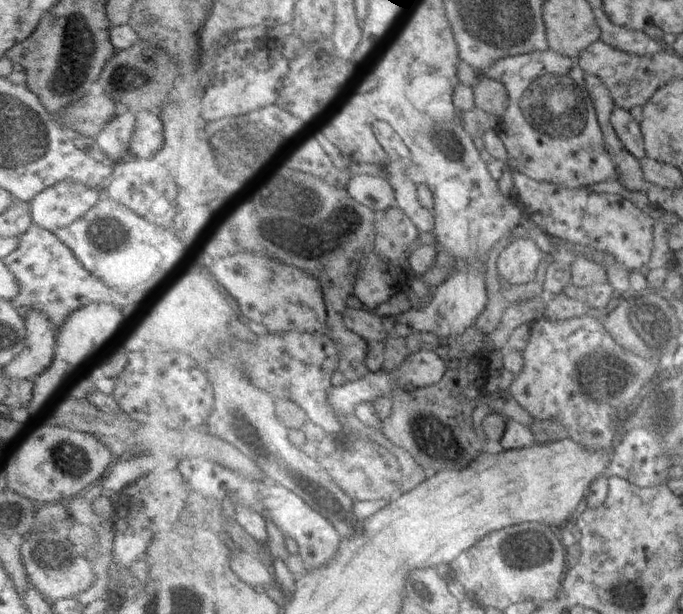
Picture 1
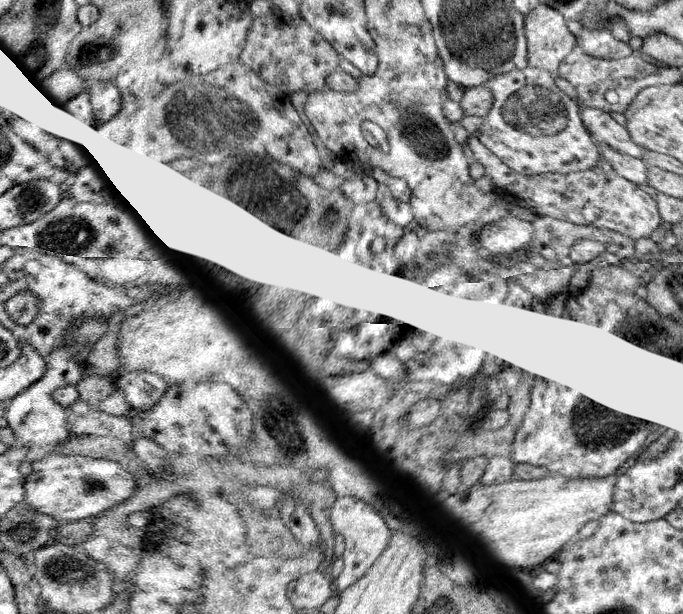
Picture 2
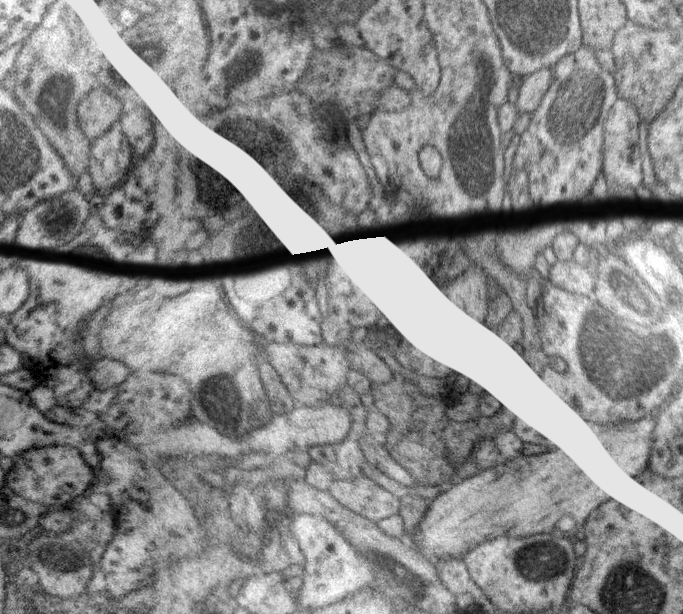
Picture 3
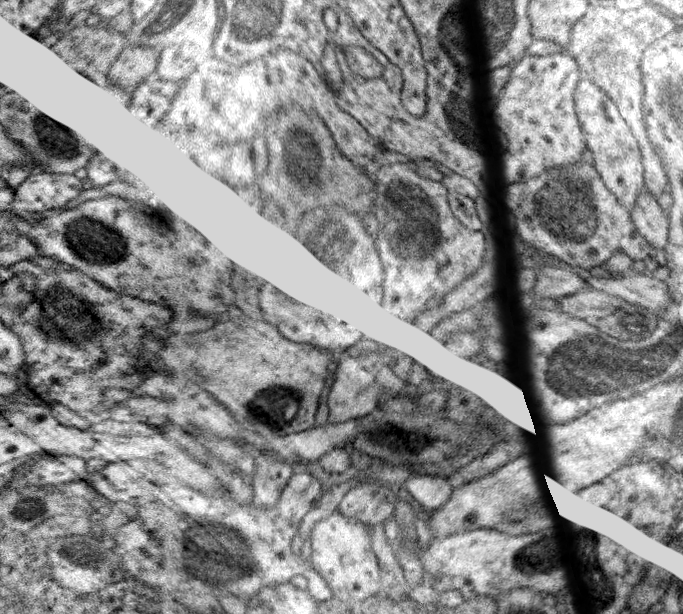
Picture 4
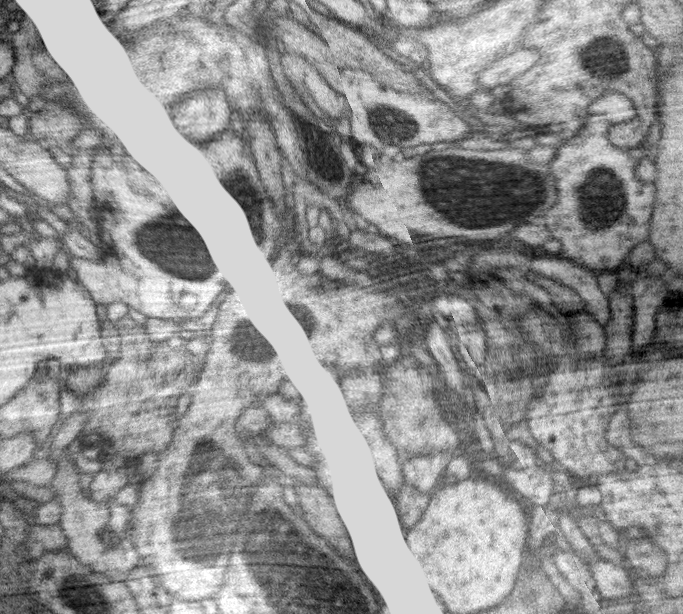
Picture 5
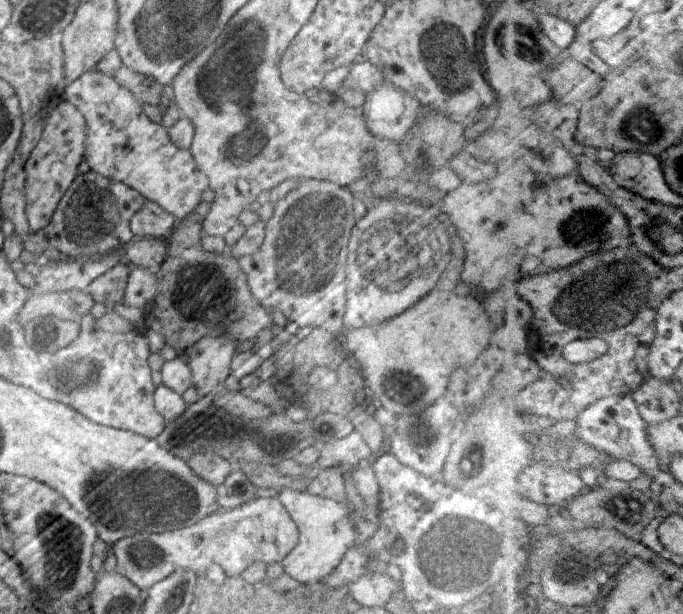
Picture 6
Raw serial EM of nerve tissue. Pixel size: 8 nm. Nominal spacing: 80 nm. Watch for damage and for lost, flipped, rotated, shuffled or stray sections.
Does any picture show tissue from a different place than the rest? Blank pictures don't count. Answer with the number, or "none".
5

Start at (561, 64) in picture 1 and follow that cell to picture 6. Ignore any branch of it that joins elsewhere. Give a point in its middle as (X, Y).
(120, 143)

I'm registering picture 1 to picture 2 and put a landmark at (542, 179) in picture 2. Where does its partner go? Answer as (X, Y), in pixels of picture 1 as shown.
(555, 193)

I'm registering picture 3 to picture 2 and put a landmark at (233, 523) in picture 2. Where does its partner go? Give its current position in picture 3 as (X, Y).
(173, 501)

